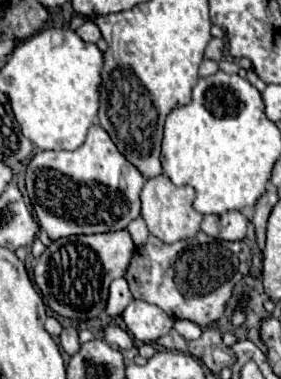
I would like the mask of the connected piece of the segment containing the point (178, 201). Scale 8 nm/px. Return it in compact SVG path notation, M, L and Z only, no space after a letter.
M157 175L155 179L147 179L141 191L141 203L143 203L141 215L147 223L149 233L161 239L163 243L175 243L179 239L193 237L201 225L201 213L197 213L191 205L193 199L195 199L193 187L189 185L177 187L171 183L171 179L167 179L167 175Z

